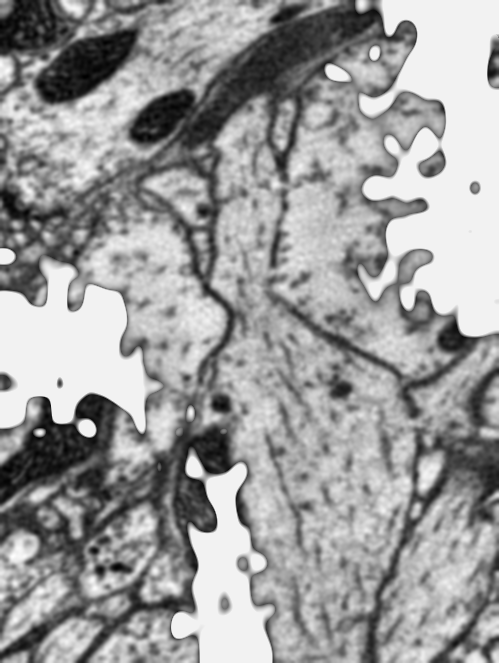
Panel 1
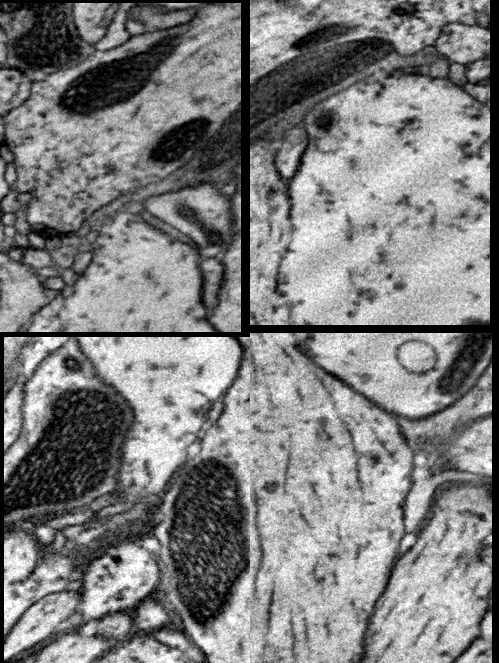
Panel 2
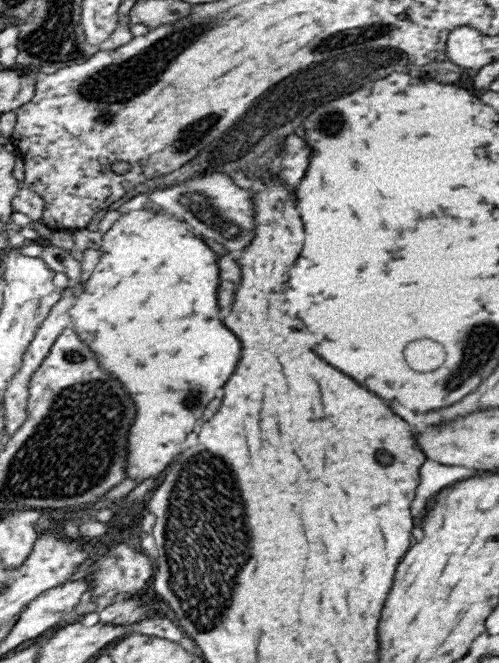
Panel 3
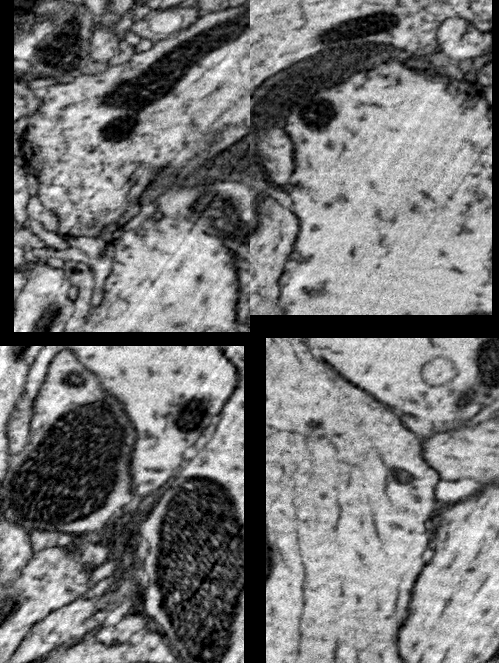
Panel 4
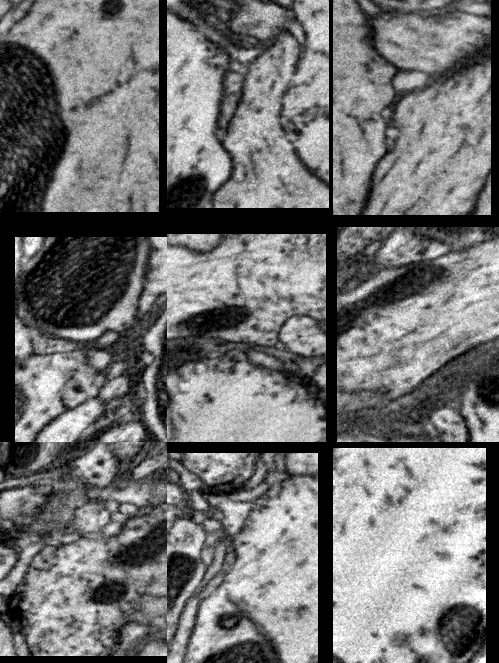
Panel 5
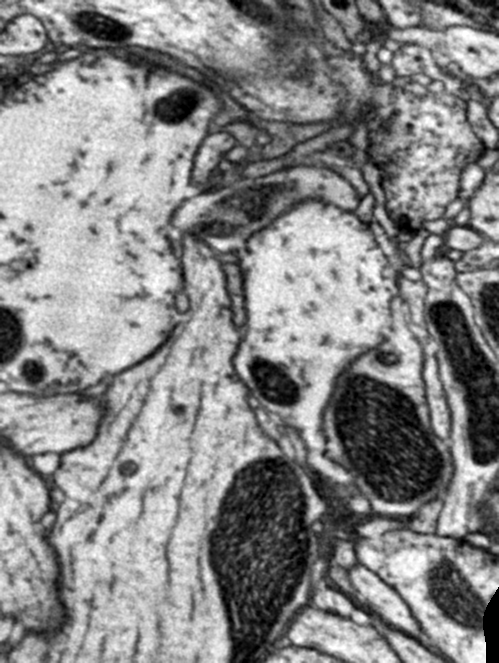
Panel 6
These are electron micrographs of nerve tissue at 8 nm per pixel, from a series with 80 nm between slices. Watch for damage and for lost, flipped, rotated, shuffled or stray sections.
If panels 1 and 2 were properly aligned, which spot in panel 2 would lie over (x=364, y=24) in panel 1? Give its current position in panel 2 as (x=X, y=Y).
(x=382, y=58)

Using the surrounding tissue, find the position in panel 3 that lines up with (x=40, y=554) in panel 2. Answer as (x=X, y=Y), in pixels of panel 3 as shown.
(x=37, y=549)

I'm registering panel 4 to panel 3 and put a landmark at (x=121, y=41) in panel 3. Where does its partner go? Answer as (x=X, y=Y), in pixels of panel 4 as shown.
(x=133, y=53)

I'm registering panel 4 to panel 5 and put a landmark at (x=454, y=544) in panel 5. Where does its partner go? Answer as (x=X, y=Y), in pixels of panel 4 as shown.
(x=464, y=252)

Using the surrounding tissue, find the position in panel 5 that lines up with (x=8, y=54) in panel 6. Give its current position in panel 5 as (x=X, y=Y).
(x=316, y=355)

